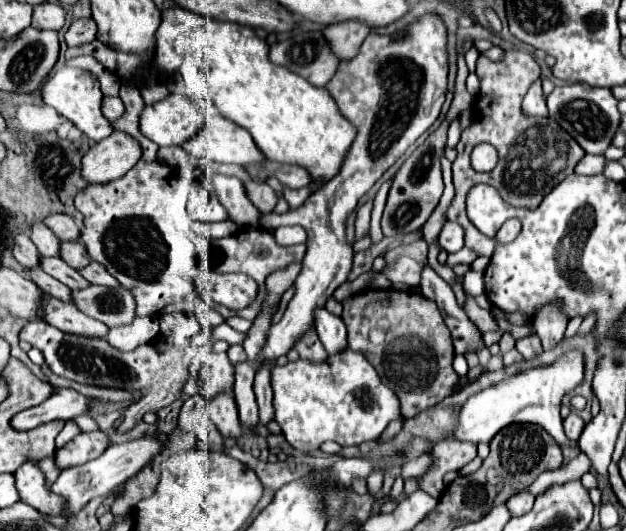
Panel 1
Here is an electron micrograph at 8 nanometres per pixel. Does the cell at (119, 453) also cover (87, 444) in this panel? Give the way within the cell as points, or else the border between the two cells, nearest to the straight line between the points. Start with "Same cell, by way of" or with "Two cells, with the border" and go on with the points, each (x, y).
Two cells, with the border (61, 471), (86, 464), (90, 460), (95, 460), (106, 451), (106, 448), (111, 443)

